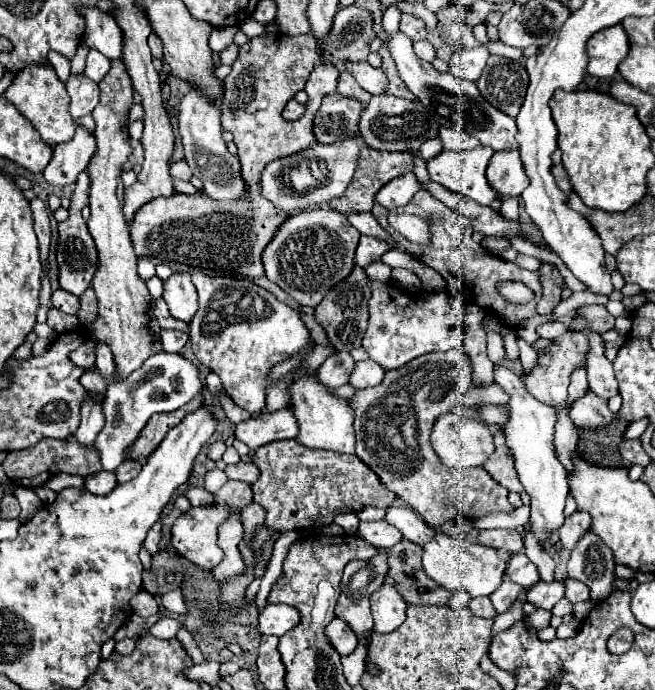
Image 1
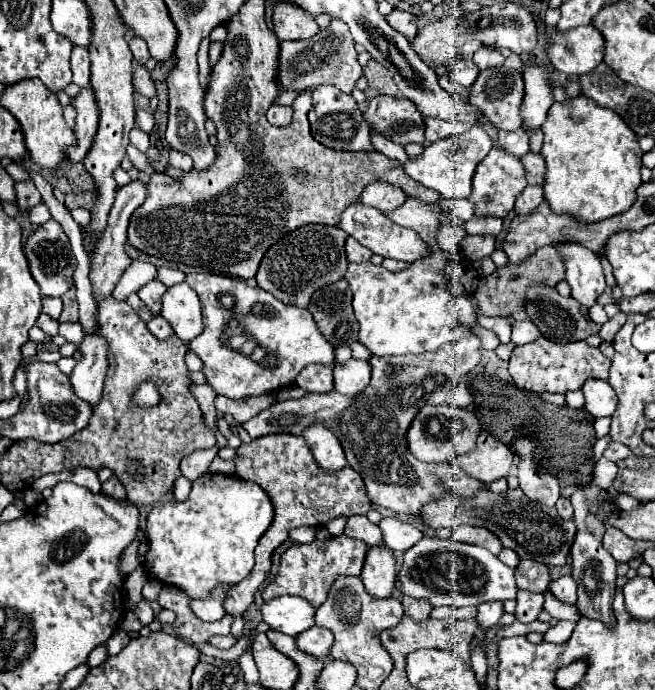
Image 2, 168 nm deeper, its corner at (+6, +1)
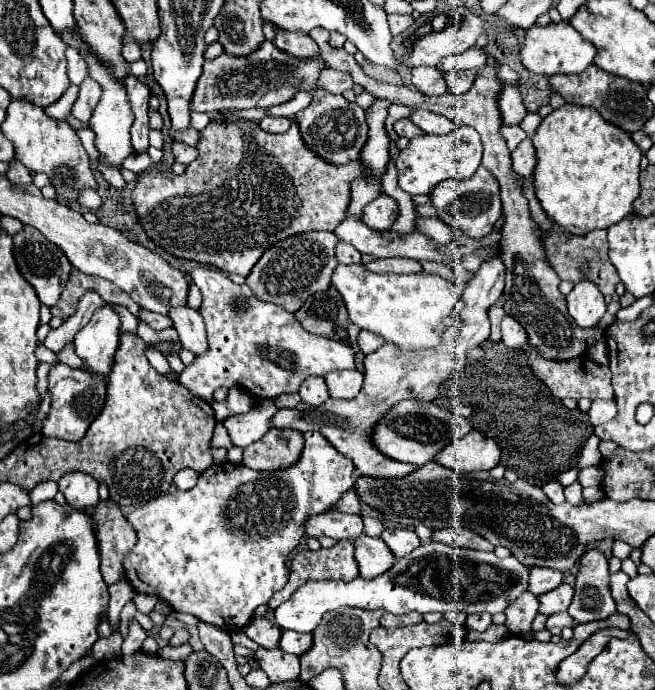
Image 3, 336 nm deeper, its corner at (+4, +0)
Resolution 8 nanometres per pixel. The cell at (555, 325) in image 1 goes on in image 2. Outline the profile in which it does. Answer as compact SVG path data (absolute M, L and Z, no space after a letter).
M523 320L523 322L513 322L513 334L511 334L511 342L513 344L529 344L533 342L537 336L541 336L541 332L537 330L537 326L533 326L533 322Z

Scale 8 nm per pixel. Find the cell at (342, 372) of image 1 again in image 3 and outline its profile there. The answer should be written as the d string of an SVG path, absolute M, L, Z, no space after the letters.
M311 377L307 379L301 389L299 389L299 395L303 399L303 403L309 403L309 405L321 405L329 399L329 391L327 391L327 385L325 385L325 379L323 377Z

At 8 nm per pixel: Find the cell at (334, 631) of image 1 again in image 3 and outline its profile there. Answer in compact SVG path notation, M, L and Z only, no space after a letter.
M283 631L281 641L279 641L279 649L283 649L285 653L303 655L303 651L309 651L311 649L311 639L313 639L313 633Z

